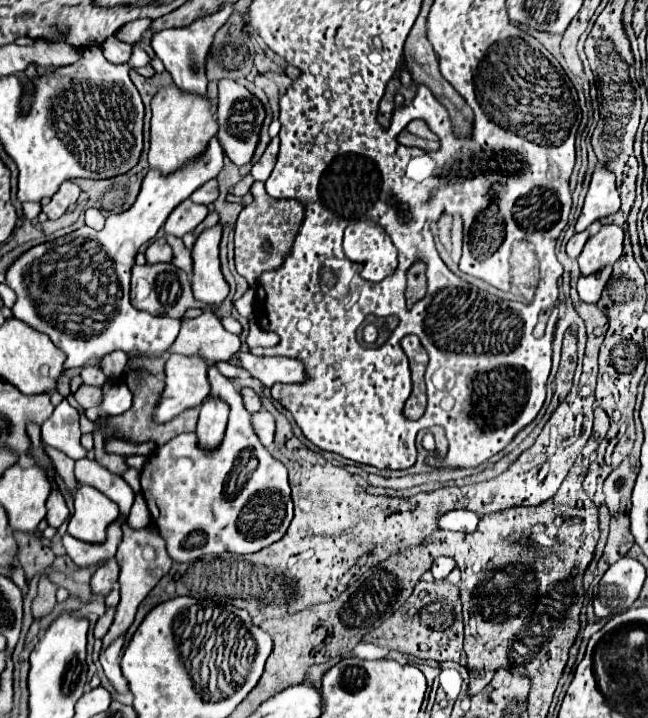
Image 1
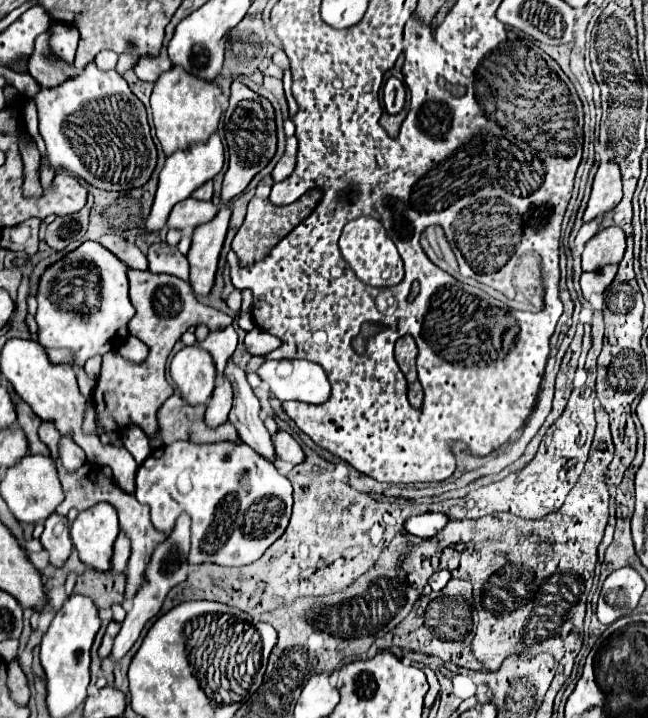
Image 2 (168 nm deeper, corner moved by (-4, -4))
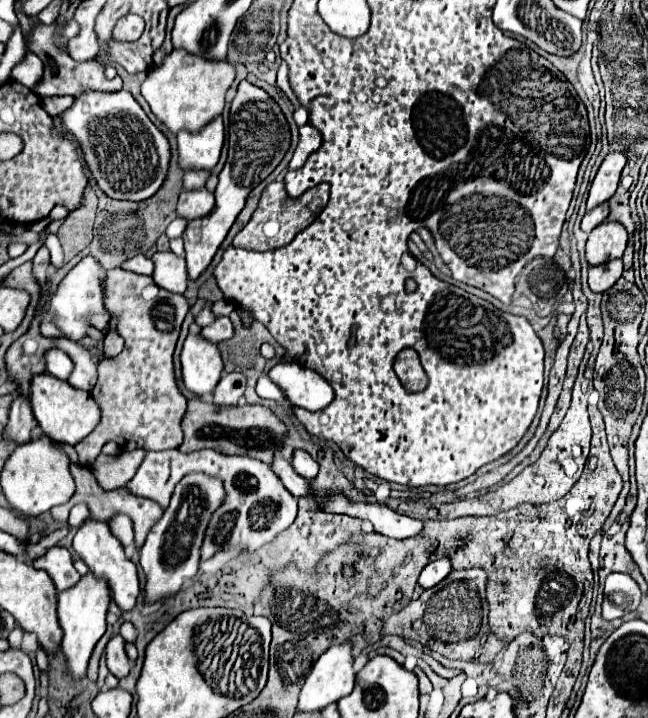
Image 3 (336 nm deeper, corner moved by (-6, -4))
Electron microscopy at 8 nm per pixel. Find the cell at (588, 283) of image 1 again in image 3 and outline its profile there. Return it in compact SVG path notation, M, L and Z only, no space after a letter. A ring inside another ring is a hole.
M622 259L608 261L606 265L596 265L588 269L588 285L594 293L604 293L622 277Z

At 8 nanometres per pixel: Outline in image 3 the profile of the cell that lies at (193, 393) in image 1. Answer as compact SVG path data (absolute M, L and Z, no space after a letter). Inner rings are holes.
M188 333L180 361L186 389L202 399L208 397L218 385L224 369L216 343L206 341L202 335Z

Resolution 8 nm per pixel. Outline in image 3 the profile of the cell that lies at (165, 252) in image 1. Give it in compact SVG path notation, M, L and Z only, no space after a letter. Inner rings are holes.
M172 251L168 253L154 253L152 261L156 265L154 269L154 283L160 285L166 291L172 293L184 293L186 291L186 281L188 281L188 273L186 273L186 261L178 255L174 255Z

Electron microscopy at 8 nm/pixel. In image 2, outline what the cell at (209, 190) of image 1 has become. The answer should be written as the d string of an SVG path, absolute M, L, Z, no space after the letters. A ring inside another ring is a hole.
M212 180L206 182L204 185L200 186L194 193L192 193L191 197L204 200L211 201L214 194L213 182Z

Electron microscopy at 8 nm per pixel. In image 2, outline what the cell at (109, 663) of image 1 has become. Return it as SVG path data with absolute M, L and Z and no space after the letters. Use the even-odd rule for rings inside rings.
M182 515L182 517L178 519L178 523L176 523L174 533L172 533L170 537L166 537L166 541L164 541L162 545L158 545L158 549L154 549L152 561L150 561L150 565L148 565L148 569L146 569L146 583L142 585L142 589L140 589L138 595L134 597L132 609L128 611L126 619L122 621L122 629L120 629L120 633L118 633L116 639L114 639L114 647L112 647L112 653L110 653L110 657L112 657L114 661L120 661L120 659L130 651L130 647L132 647L132 645L136 643L136 639L140 637L140 631L142 631L144 623L146 623L148 619L152 619L152 617L160 611L166 593L168 593L174 585L178 585L178 583L182 583L182 581L186 579L186 575L188 575L188 563L186 563L188 549L190 549L190 519L188 519L186 515Z

